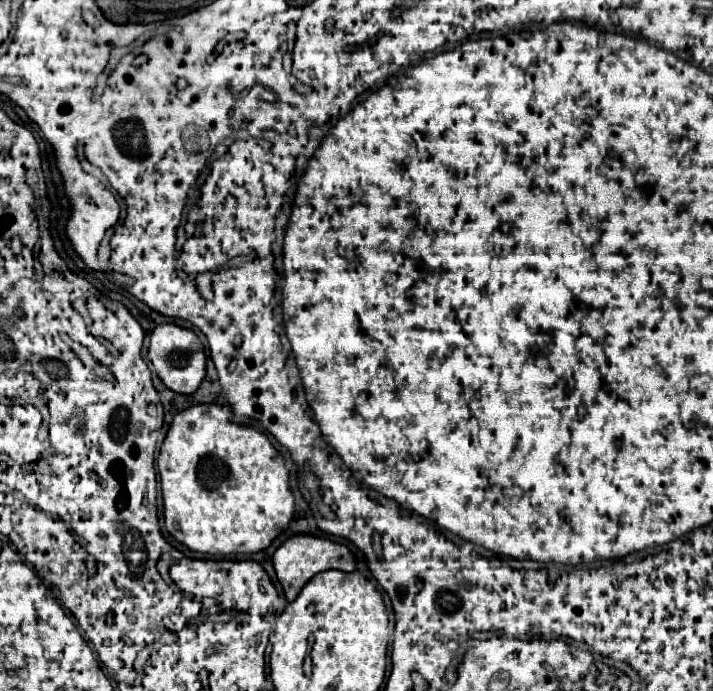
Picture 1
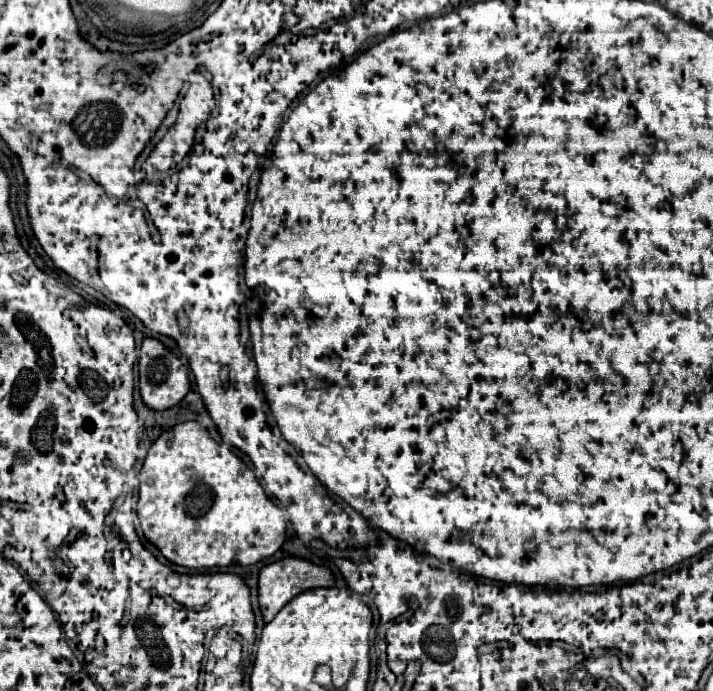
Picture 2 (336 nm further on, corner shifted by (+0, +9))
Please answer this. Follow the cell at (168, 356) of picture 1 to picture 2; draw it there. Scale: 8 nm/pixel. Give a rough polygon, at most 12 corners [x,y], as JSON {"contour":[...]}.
{"contour":[[156,338],[138,360],[142,402],[158,412],[190,390],[186,364]]}

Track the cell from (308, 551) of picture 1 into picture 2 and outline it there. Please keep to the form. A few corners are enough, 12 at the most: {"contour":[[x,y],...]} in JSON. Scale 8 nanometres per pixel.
{"contour":[[284,558],[260,570],[258,604],[270,622],[294,596],[332,588],[328,568]]}

